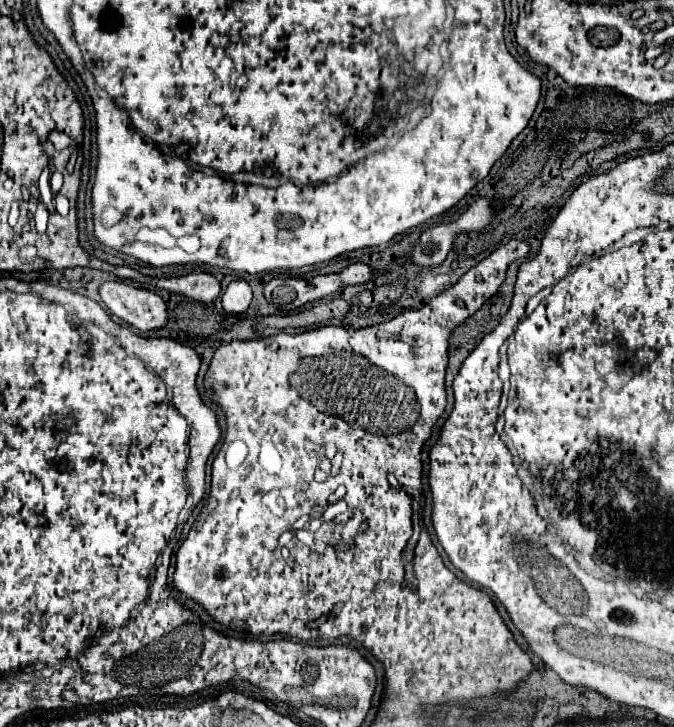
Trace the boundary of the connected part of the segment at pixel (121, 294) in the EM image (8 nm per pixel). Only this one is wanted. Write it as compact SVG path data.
M104 282L100 298L112 314L146 332L162 328L168 320L164 300L146 288L136 288L124 282Z

